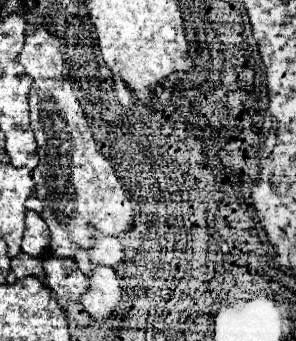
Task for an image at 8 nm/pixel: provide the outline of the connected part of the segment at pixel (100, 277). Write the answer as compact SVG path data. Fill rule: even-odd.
M96 266L90 284L88 292L80 298L80 304L96 322L104 322L116 312L122 298L118 274L114 268Z

